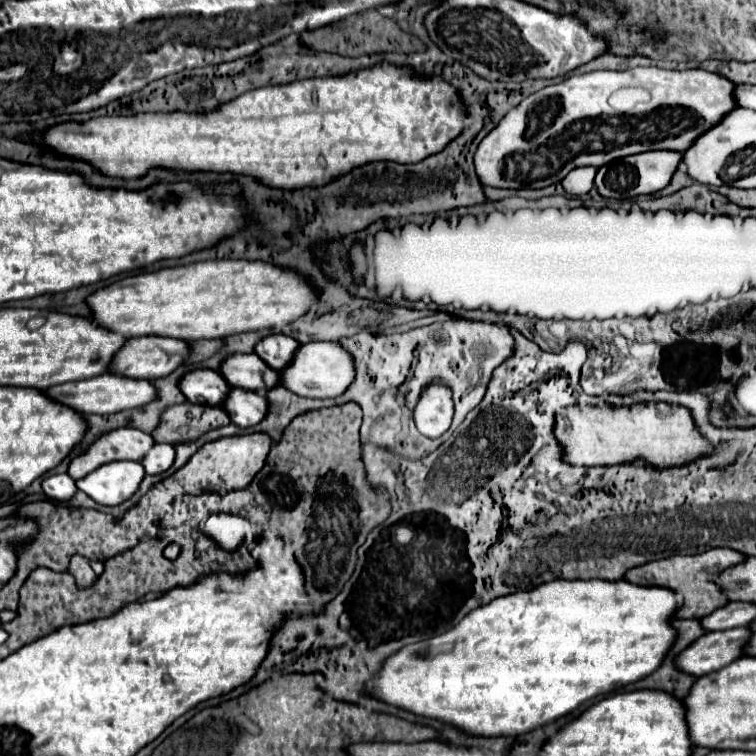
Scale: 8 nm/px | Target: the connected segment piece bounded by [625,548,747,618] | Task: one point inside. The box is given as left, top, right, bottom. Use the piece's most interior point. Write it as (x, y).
(680, 572)

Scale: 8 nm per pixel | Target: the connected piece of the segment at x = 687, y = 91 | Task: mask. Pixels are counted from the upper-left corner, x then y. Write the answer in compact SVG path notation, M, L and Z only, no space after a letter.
M633 68L633 70L623 70L623 72L589 72L583 76L569 76L567 80L547 86L531 96L527 96L519 106L515 106L513 110L509 110L501 122L481 140L477 152L475 152L475 168L479 174L479 180L483 182L483 186L497 186L497 188L545 188L551 184L561 182L573 168L579 166L597 166L601 168L603 164L617 160L617 158L625 158L631 154L639 154L639 152L647 152L647 150L677 150L677 152L685 152L691 142L695 142L695 138L699 138L699 134L705 134L707 130L711 130L711 126L717 126L723 116L727 116L731 110L737 108L735 102L735 84L715 72L707 72L707 70L661 70L661 68Z

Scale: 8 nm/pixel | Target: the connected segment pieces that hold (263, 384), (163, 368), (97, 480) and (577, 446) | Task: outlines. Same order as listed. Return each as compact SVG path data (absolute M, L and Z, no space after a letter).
M235 354L221 364L223 378L233 388L243 388L259 394L267 394L267 390L281 384L279 372L265 366L265 362L257 354Z
M131 338L125 344L115 354L111 372L129 378L157 380L169 376L191 354L191 344L175 342L175 338Z
M121 460L99 466L99 470L79 480L77 488L91 496L97 504L117 506L139 490L143 478L145 470L139 462Z
M609 402L601 404L579 404L567 408L567 422L565 414L555 416L553 426L555 440L563 446L563 460L571 466L619 466L643 460L647 466L655 470L663 470L667 466L685 466L693 462L699 454L707 454L711 450L711 440L697 432L693 414L687 406L681 404L667 404L667 402L639 402L631 406L611 406Z

